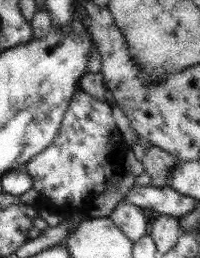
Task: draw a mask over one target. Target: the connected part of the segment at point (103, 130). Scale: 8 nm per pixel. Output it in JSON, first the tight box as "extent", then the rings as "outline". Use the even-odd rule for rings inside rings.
{"extent":[27,91,127,216],"outline":[[[75,91],[60,124],[58,136],[43,152],[39,152],[27,162],[27,172],[33,178],[33,188],[39,194],[39,199],[34,204],[39,208],[53,206],[63,216],[70,216],[75,212],[88,212],[97,196],[103,192],[110,192],[114,187],[117,188],[125,174],[121,159],[125,157],[126,149],[127,146],[115,125],[111,105],[106,100],[87,94],[86,91]]]}

